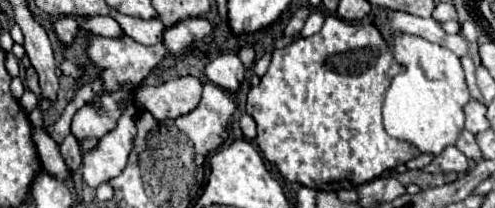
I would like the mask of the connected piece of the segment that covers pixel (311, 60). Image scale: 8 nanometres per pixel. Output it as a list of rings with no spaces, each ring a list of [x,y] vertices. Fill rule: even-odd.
[[[327,16],[321,32],[275,50],[269,70],[261,82],[251,88],[247,96],[247,114],[257,122],[255,144],[269,162],[277,164],[279,172],[289,182],[307,188],[339,192],[379,178],[397,164],[419,156],[419,150],[413,144],[409,146],[407,142],[387,136],[381,124],[385,92],[393,76],[401,70],[403,66],[395,64],[391,48],[371,22],[347,22],[339,16]]]

